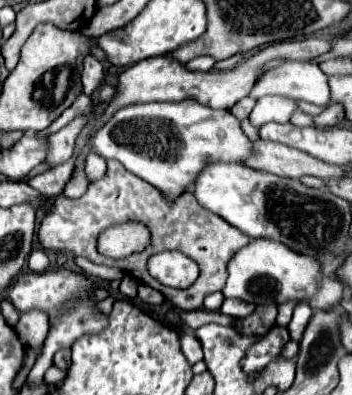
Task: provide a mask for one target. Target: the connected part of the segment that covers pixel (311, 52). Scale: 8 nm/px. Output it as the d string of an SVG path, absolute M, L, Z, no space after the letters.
M308 37L304 41L280 41L274 43L250 57L246 57L242 63L238 63L234 69L228 71L188 71L184 65L180 65L174 59L168 57L150 57L144 61L134 63L132 67L128 67L120 79L118 79L118 91L116 97L108 103L108 107L104 109L102 115L96 113L96 107L92 107L90 97L86 97L84 93L74 101L72 107L68 107L68 111L64 111L54 123L52 123L52 131L40 131L36 137L48 137L54 131L60 131L62 127L66 127L70 121L74 121L76 117L84 115L86 119L86 127L90 127L90 137L116 113L116 109L122 109L126 105L134 105L134 103L150 103L150 101L182 101L186 97L194 97L198 99L202 105L214 107L214 109L230 109L236 101L240 101L242 97L246 97L250 93L250 89L254 87L254 83L260 79L260 75L264 73L264 65L272 59L284 59L284 61L314 61L316 57L324 55L332 51L332 41L320 39L320 37Z

